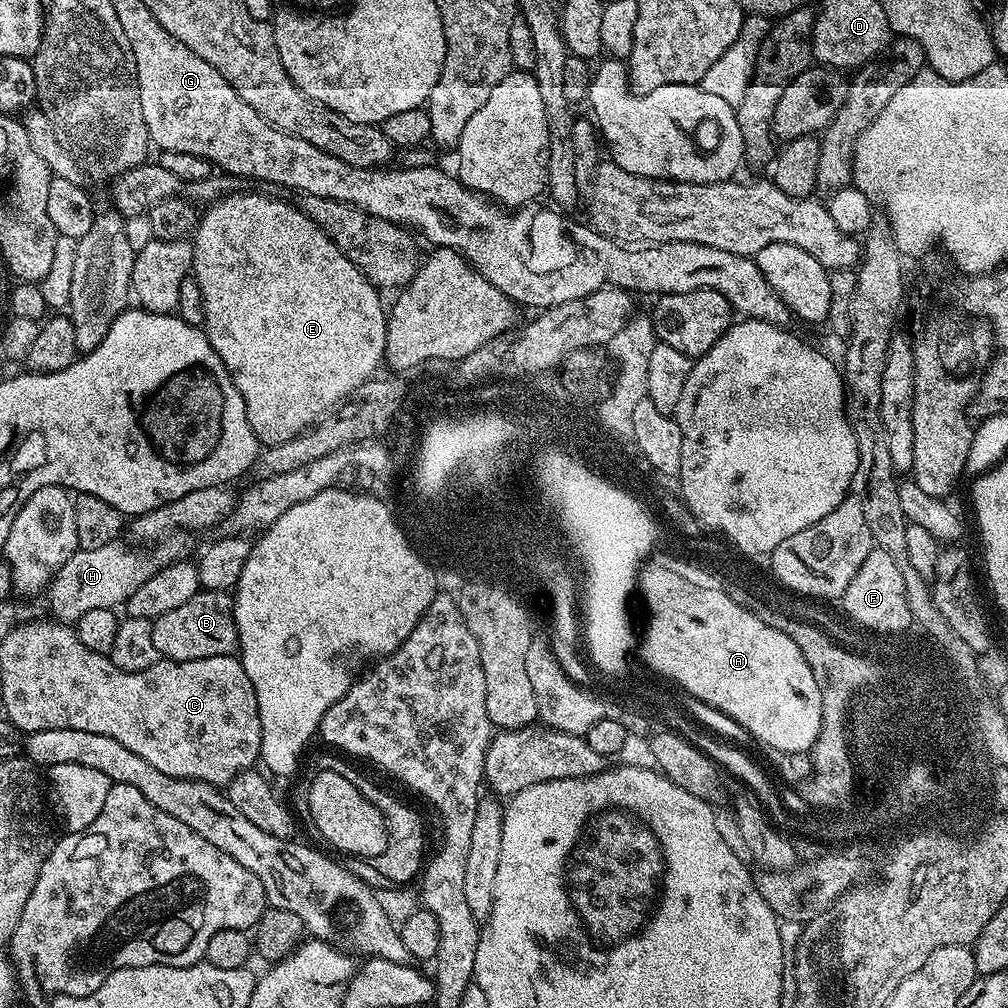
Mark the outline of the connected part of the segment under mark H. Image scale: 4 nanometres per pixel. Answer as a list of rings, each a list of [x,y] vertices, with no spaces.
[[[167,540],[159,545],[161,548],[157,552],[131,548],[125,542],[98,546],[98,550],[78,550],[60,567],[46,589],[48,608],[52,611],[49,613],[60,623],[72,626],[89,610],[115,609],[116,604],[123,605],[130,594],[134,594],[134,590],[146,582],[146,578],[154,575],[157,568],[165,568],[185,555],[182,541]]]

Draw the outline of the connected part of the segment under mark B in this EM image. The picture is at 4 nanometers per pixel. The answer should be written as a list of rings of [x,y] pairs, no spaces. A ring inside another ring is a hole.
[[[201,591],[186,606],[169,610],[152,621],[154,646],[165,660],[190,662],[198,658],[231,656],[237,651],[240,639],[232,613],[232,596],[228,592]]]

